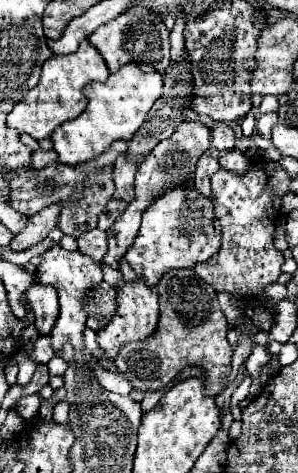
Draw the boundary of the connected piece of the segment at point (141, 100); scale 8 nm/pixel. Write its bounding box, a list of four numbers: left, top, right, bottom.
[50,63,162,165]

